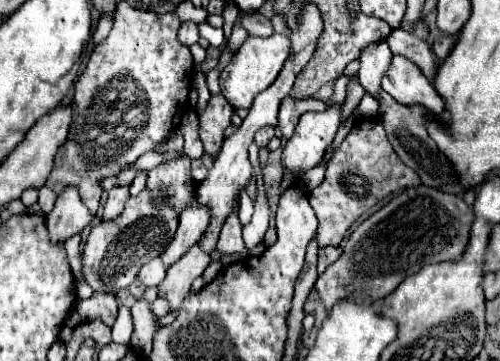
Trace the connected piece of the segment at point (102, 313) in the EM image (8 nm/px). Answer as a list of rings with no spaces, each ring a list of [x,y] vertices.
[[[94,292],[89,299],[79,300],[77,312],[83,321],[93,321],[100,318],[112,327],[118,314],[118,306],[114,295],[105,292]]]

